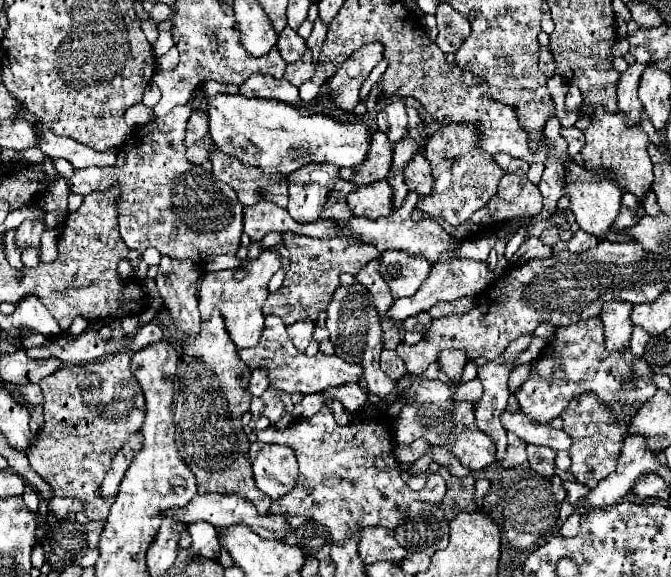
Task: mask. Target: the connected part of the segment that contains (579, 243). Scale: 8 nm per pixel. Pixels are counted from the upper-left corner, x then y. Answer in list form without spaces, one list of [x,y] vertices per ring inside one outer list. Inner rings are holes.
[[[579,230],[569,242],[559,242],[559,244],[555,244],[551,250],[553,250],[553,254],[557,254],[557,252],[561,252],[561,250],[569,250],[569,252],[577,252],[577,254],[579,254],[579,252],[585,252],[585,250],[589,250],[589,248],[595,248],[597,244],[599,244],[599,240],[597,240],[595,236]]]

